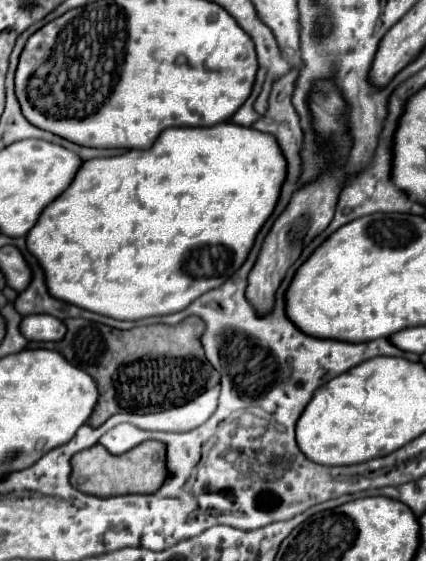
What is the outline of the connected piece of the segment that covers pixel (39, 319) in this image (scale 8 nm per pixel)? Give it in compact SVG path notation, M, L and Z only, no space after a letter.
M49 315L23 317L19 329L27 341L61 341L65 337L65 325Z

